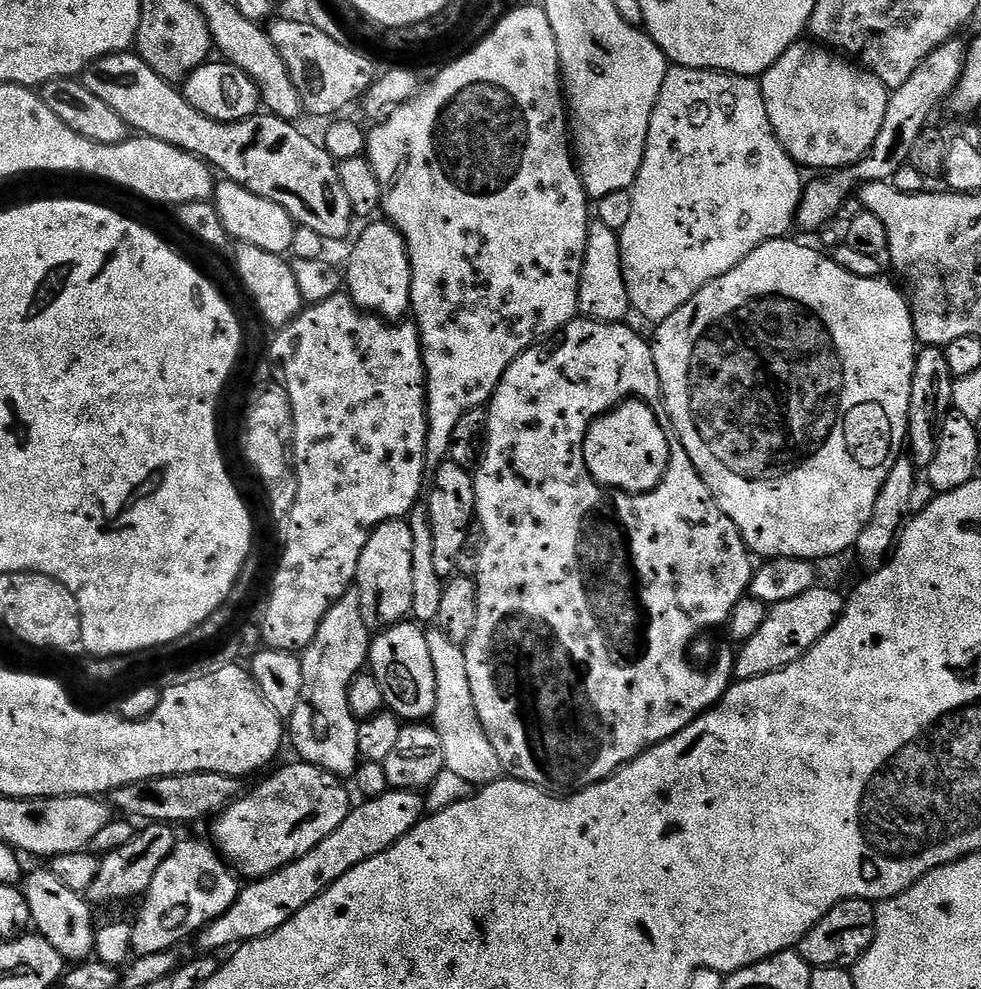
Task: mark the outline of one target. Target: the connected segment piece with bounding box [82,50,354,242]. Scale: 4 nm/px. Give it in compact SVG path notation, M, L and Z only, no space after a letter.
M132 50L99 56L83 73L82 83L91 94L106 102L115 114L120 115L129 129L200 157L221 177L238 182L238 186L250 190L250 194L258 194L258 198L270 198L270 202L278 202L278 206L291 214L297 225L310 226L310 230L322 234L325 242L342 239L354 225L350 198L346 195L346 190L342 190L337 161L317 141L315 144L310 137L303 136L293 121L271 114L257 114L234 122L218 122L214 118L206 118L206 114L194 110L194 106L186 102L183 91L173 81L164 80L157 72L150 70L144 59Z

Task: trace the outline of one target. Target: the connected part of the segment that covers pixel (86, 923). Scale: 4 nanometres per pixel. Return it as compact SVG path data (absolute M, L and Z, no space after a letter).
M51 870L27 873L22 884L22 891L26 902L32 911L32 924L39 935L54 946L68 962L83 962L96 951L98 931L92 921L93 905L81 893L69 890L67 886L58 882L58 878Z

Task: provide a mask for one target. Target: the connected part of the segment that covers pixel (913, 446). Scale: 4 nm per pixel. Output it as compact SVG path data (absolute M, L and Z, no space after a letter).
M921 347L916 354L912 393L910 394L910 410L908 411L907 451L917 469L927 470L930 462L934 462L934 450L938 450L940 423L953 411L952 385L954 377L950 370L950 362L946 362L943 348Z

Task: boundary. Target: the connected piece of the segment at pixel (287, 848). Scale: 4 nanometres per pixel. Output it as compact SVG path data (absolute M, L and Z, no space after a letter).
M295 763L266 777L253 792L245 791L211 821L210 840L216 851L241 877L249 881L261 880L294 862L302 854L310 854L310 850L314 850L322 838L334 834L334 830L346 822L354 807L354 800L348 797L348 792L344 789L345 781L341 777L324 772L313 764Z

